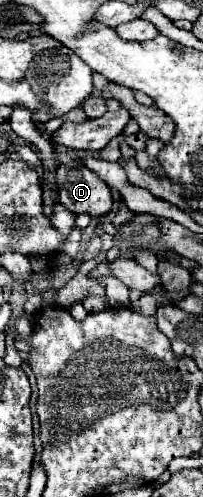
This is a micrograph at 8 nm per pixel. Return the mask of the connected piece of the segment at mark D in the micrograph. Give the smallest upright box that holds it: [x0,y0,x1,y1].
[58,165,112,219]

